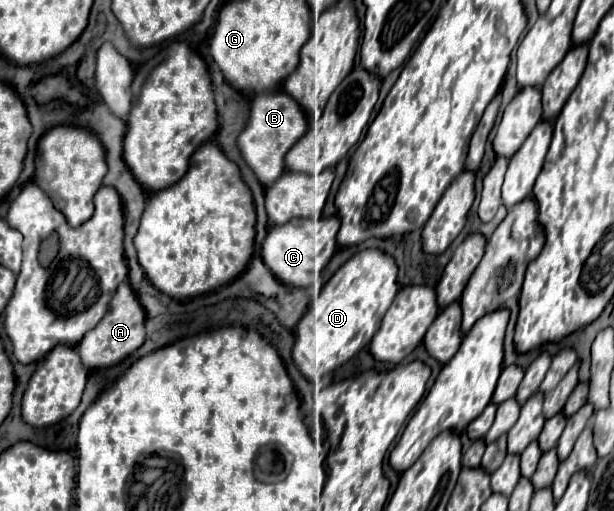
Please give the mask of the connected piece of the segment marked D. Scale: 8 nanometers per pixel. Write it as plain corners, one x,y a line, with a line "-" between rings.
363,250
351,256
321,288
319,296
311,300
303,320
295,326
295,346
293,346
293,360
301,374
307,380
317,380
327,372
333,372
337,366
347,362
351,356
355,356
377,332
383,314
391,306
395,294
399,290
397,284
397,268
391,254
385,254
381,250

